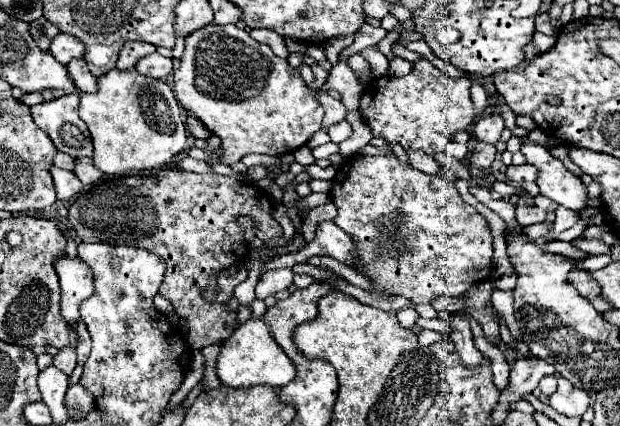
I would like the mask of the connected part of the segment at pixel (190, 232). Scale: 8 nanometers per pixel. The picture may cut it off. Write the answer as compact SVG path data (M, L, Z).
M172 168L162 180L156 180L156 176L112 176L104 178L100 184L84 190L70 206L68 220L74 226L78 238L82 242L102 242L110 246L140 246L148 248L150 252L162 256L168 264L164 282L160 286L160 292L172 306L178 316L182 316L188 324L188 344L192 350L200 350L210 344L224 342L230 338L230 334L236 328L236 314L226 310L226 304L212 304L200 296L202 288L216 290L216 276L220 270L232 266L232 264L242 264L246 262L246 244L244 244L244 234L240 226L236 224L236 216L246 214L256 220L258 230L256 236L262 240L268 238L278 238L282 236L280 224L272 218L272 206L262 206L260 192L254 184L240 182L238 178L232 176L222 176L222 174L196 174L196 172L182 172Z

